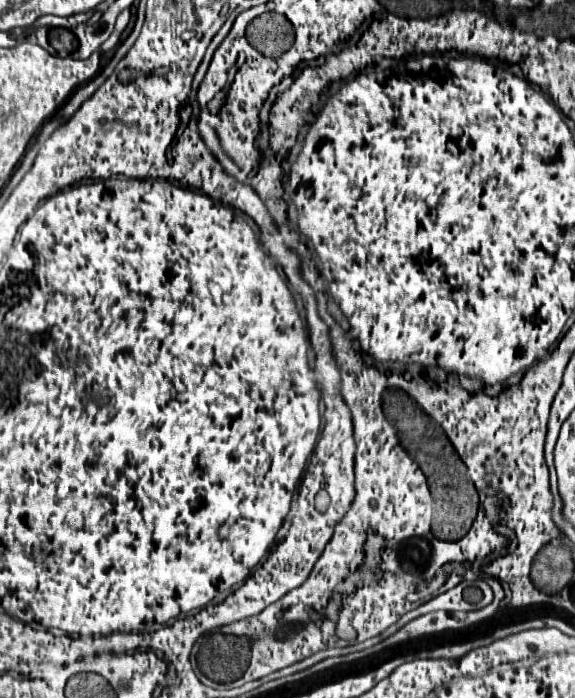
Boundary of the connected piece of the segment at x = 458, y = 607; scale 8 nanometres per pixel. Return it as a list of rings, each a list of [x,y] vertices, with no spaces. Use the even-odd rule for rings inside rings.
[[[466,581],[448,589],[446,593],[430,599],[430,601],[420,605],[406,613],[397,621],[397,631],[402,628],[410,619],[415,619],[424,615],[424,613],[430,613],[430,611],[438,611],[438,609],[444,609],[444,611],[470,611],[470,609],[476,609],[472,603],[468,603],[464,599],[464,589],[466,589]]]

